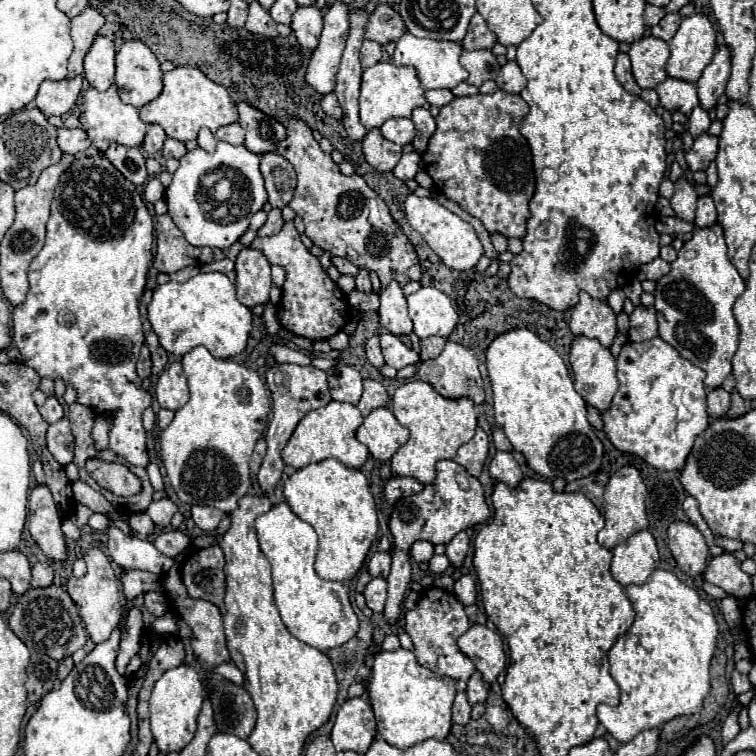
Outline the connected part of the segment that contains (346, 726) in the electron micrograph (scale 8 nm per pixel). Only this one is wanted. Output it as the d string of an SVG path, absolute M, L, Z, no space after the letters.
M348 699L336 715L330 739L338 751L356 751L364 755L376 737L376 719L364 699Z

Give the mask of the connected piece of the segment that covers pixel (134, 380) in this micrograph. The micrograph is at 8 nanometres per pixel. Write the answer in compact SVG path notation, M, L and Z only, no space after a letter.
M96 155L78 157L60 175L46 229L46 243L28 269L28 297L22 305L14 307L12 339L22 353L22 361L40 377L62 379L76 389L80 405L90 407L96 415L112 415L108 449L128 463L146 469L150 459L142 411L152 405L152 397L142 389L142 379L136 375L136 355L140 355L144 343L138 305L154 259L154 221L136 185L132 185L104 155Z

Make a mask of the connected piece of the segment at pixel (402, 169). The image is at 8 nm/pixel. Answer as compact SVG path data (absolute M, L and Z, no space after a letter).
M412 151L412 153L402 155L402 159L398 161L398 165L394 167L392 173L394 173L398 179L408 181L408 179L414 179L414 175L416 175L420 169L422 169L422 159L420 159L420 155L418 155L416 151Z

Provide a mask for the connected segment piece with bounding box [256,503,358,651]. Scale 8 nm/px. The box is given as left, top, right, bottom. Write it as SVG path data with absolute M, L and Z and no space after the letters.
M276 503L256 519L256 535L262 553L272 565L274 599L288 631L310 647L328 651L344 645L358 631L358 617L350 605L348 589L338 581L324 581L314 571L318 549L316 531L304 523L288 503Z

